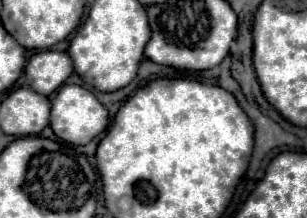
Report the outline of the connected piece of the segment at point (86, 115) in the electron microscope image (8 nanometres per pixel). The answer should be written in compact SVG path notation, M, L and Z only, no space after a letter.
M64 84L54 100L52 100L52 116L50 116L50 126L54 134L68 142L68 144L88 144L92 138L100 136L106 126L108 126L108 110L100 104L100 100L84 86L76 84Z

